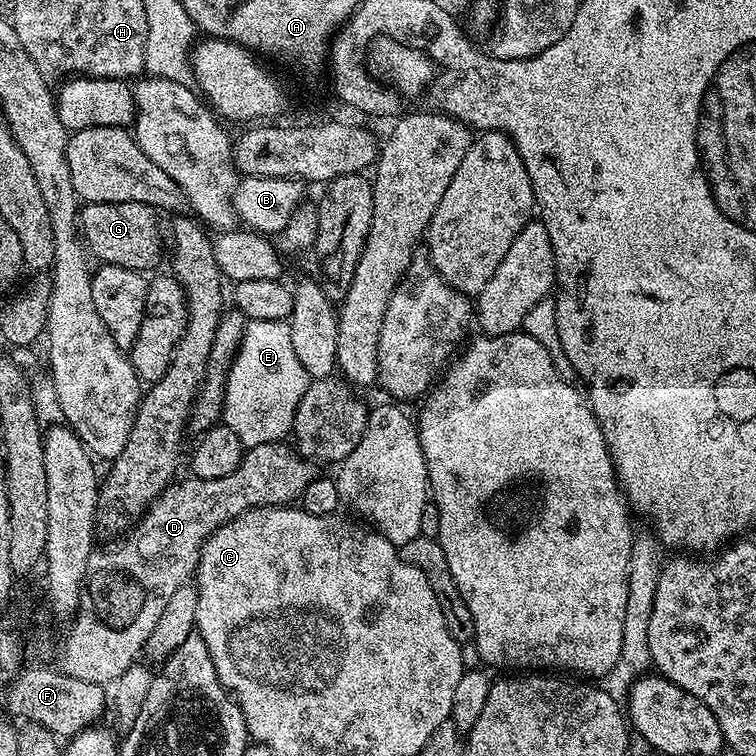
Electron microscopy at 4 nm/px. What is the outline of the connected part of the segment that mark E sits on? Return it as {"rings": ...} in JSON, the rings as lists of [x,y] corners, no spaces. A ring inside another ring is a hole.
{"rings":[[[248,320],[244,337],[224,389],[223,423],[244,443],[245,449],[283,441],[292,431],[294,414],[310,377],[294,355],[287,320]]]}

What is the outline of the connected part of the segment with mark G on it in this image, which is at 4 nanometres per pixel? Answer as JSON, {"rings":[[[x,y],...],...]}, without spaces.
{"rings":[[[142,202],[85,203],[78,217],[78,232],[93,257],[100,264],[117,264],[144,272],[152,268],[162,256],[162,228],[156,221],[158,212]]]}

